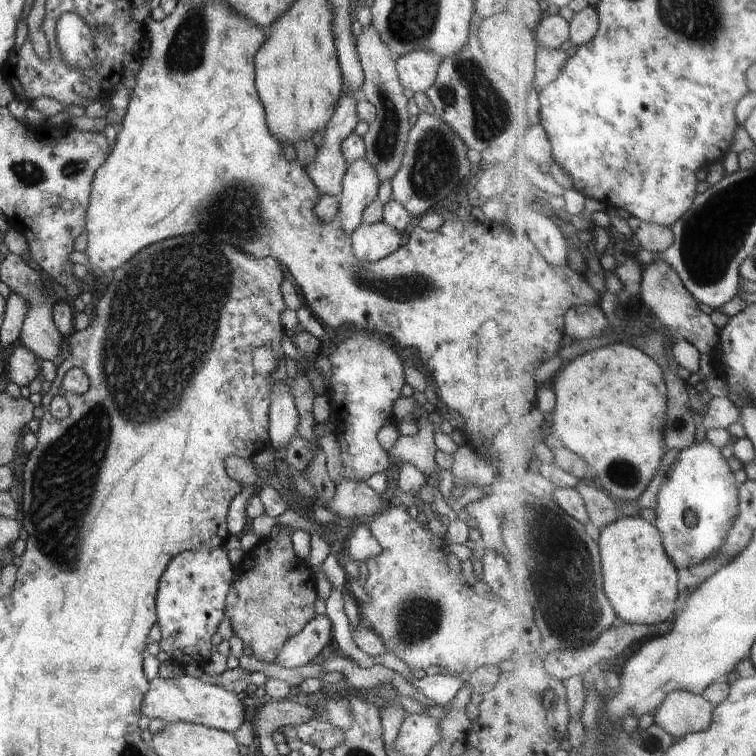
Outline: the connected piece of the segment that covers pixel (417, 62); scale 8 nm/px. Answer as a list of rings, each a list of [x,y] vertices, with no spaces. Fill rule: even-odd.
[[[415,50],[396,60],[400,82],[412,92],[426,92],[434,86],[441,56],[434,51]]]

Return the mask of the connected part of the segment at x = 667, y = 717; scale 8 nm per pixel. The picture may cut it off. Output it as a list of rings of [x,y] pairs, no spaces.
[[[676,692],[670,694],[655,720],[681,740],[689,734],[710,730],[715,720],[715,707],[715,703],[706,700],[704,695]]]

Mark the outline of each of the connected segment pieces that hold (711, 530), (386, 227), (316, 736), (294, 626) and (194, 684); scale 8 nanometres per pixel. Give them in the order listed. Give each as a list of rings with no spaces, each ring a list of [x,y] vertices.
[[[706,441],[684,449],[659,494],[657,524],[677,568],[704,565],[718,557],[735,530],[741,509],[741,485],[722,449]]]
[[[387,222],[360,223],[351,234],[353,253],[362,262],[376,262],[396,252],[405,241]]]
[[[312,719],[306,724],[294,727],[298,738],[305,743],[322,750],[331,750],[340,746],[345,741],[345,734],[341,728],[330,724],[328,721]]]
[[[282,532],[274,539],[261,540],[256,548],[244,555],[235,572],[238,578],[231,583],[223,610],[230,618],[233,634],[252,648],[256,658],[276,663],[277,653],[285,642],[317,614],[315,602],[319,596],[314,574],[305,561],[295,555],[291,535]]]
[[[180,675],[172,679],[156,677],[149,682],[148,692],[141,706],[144,716],[150,720],[160,718],[166,725],[172,723],[196,723],[210,728],[223,730],[233,735],[244,721],[244,705],[241,696],[229,687],[219,687],[190,675]]]

